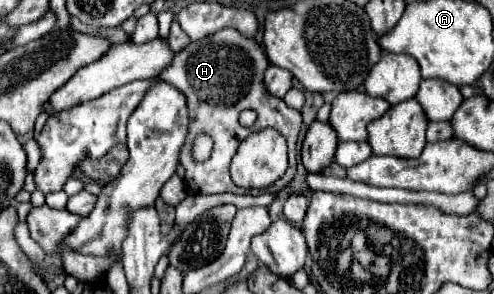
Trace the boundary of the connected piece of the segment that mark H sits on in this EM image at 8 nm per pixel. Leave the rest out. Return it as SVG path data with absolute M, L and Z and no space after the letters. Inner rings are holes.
M224 28L214 34L204 36L198 42L190 42L180 52L174 54L170 66L160 72L158 78L164 82L174 84L188 102L188 136L180 150L180 164L186 168L184 184L190 194L206 196L206 194L220 194L220 192L234 192L234 194L262 194L262 192L280 192L296 174L296 140L302 126L302 116L298 110L290 110L282 98L272 96L262 78L256 78L256 70L268 68L268 58L264 54L264 48L256 42L256 38L246 38L234 28ZM242 110L254 110L258 114L256 122L250 128L240 126L238 116ZM258 126L274 126L278 132L288 140L288 170L286 174L270 184L268 188L260 190L242 190L234 186L230 178L230 158L234 156L234 150L238 148L238 142L258 130ZM200 132L208 132L214 138L214 150L212 156L206 162L194 162L192 160L192 142L194 136Z

